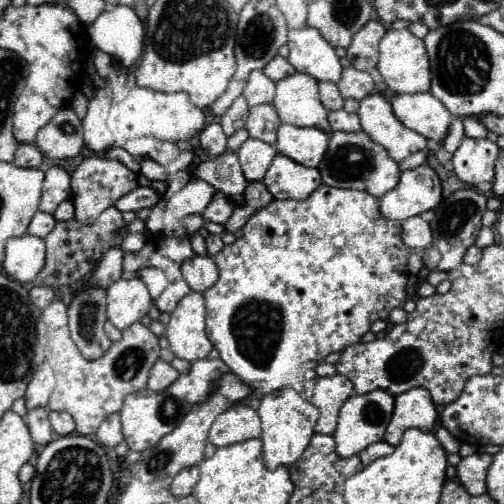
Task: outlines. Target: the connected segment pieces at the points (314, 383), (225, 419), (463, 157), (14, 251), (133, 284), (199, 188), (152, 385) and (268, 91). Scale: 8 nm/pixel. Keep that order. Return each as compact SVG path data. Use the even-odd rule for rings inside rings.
M344 375L314 377L304 383L304 397L320 409L320 417L314 427L316 433L332 435L336 431L340 407L348 397L352 397L352 393L354 393L354 385Z
M242 403L220 413L208 433L208 441L216 447L226 447L256 437L260 437L258 413Z
M464 137L452 157L456 177L472 187L484 181L494 181L494 161L498 151L500 147L490 139Z
M26 233L6 243L6 257L2 267L12 279L20 283L32 283L40 269L44 269L44 261L46 261L44 239Z
M120 279L112 283L106 293L108 293L106 311L108 321L120 331L140 321L152 305L148 287L140 279Z
M202 179L190 181L184 189L166 201L166 209L174 211L174 217L186 217L192 213L202 213L214 195L214 187Z
M158 359L150 371L148 377L148 389L150 391L164 391L168 385L172 385L176 379L180 377L180 373L166 361Z
M252 71L246 87L244 87L244 99L248 101L250 107L262 105L262 103L272 103L276 93L276 85L272 79L268 79L262 71Z

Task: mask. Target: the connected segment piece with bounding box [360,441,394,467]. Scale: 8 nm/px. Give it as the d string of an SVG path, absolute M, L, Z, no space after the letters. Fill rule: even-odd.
M378 441L378 443L368 445L368 449L364 449L364 451L360 453L360 461L362 461L362 465L366 467L366 465L370 465L372 461L376 461L376 459L380 459L380 457L390 455L392 451L394 451L394 447L392 447L392 445L388 445L386 441Z

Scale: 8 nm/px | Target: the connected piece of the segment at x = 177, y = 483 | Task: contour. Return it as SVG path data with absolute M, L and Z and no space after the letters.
M194 465L192 469L182 469L174 479L172 479L172 485L170 485L170 491L178 497L184 497L184 495L190 495L194 491L194 485L198 483L198 477L200 477L200 471L198 467Z

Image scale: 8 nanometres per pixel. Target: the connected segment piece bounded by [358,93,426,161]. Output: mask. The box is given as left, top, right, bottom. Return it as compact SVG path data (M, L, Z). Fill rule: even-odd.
M370 93L364 97L360 101L358 117L362 129L396 161L406 159L414 151L426 149L426 139L398 121L390 101L382 93Z

